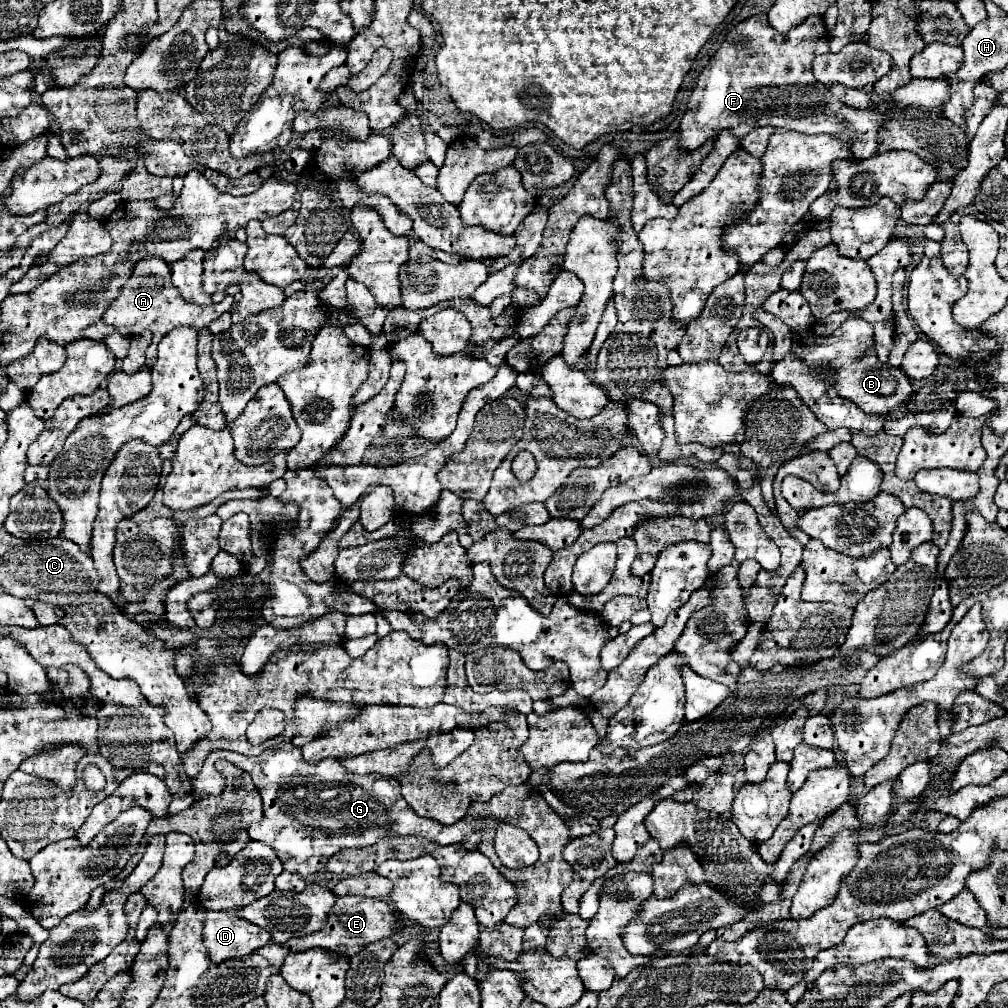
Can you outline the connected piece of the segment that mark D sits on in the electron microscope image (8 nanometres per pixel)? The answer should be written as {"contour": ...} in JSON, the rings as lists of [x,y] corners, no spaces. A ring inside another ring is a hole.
{"contour":[[[207,912],[203,942],[213,962],[247,956],[271,942],[271,934],[227,912]]]}

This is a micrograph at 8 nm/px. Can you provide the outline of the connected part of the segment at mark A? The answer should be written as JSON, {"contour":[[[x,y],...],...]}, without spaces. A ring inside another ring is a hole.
{"contour":[[[147,256],[135,265],[131,278],[123,286],[121,296],[115,298],[107,308],[107,312],[103,314],[103,322],[113,324],[125,336],[135,336],[143,330],[151,330],[153,342],[147,348],[147,366],[153,366],[157,360],[157,344],[169,330],[177,326],[193,326],[201,330],[209,326],[213,320],[217,320],[223,314],[223,310],[229,312],[231,304],[233,304],[233,296],[225,296],[221,302],[211,306],[195,306],[185,302],[179,290],[171,284],[169,266],[157,256]],[[151,264],[159,264],[159,266],[151,266]]]}

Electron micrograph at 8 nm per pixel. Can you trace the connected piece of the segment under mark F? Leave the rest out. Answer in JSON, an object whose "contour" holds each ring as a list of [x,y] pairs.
{"contour":[[[765,12],[739,22],[699,74],[697,86],[681,118],[681,148],[695,150],[709,138],[715,138],[723,128],[731,128],[735,136],[743,138],[757,126],[773,126],[803,134],[823,132],[839,136],[851,144],[851,156],[877,156],[879,128],[887,124],[887,112],[875,108],[857,110],[835,100],[831,90],[819,84],[811,72],[815,56],[825,52],[829,52],[827,32],[819,16],[811,16],[803,20],[803,24],[797,24],[795,34],[775,32]]]}

